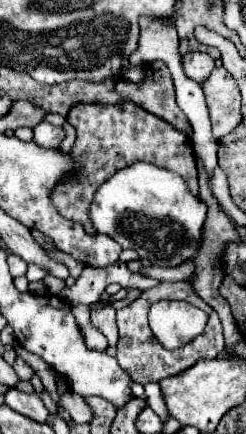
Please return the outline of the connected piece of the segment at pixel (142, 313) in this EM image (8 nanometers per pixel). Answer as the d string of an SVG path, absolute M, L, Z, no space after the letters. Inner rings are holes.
M178 281L178 283L160 283L152 289L146 289L142 291L142 295L132 301L130 305L122 307L116 311L116 323L118 323L118 331L120 331L120 339L116 343L116 361L118 365L132 377L132 381L136 383L150 383L150 381L160 381L164 377L170 377L170 375L178 375L182 373L184 369L192 367L194 363L198 361L204 361L204 359L216 359L222 349L224 349L224 337L222 337L222 325L220 325L220 319L218 315L194 293L192 285L190 283L184 283L184 281ZM162 299L182 299L182 301L190 301L194 303L196 307L200 307L202 311L208 313L208 325L206 329L194 339L190 341L188 345L180 347L180 349L164 349L158 339L154 337L150 325L148 325L148 309L152 303L156 301L162 301Z

